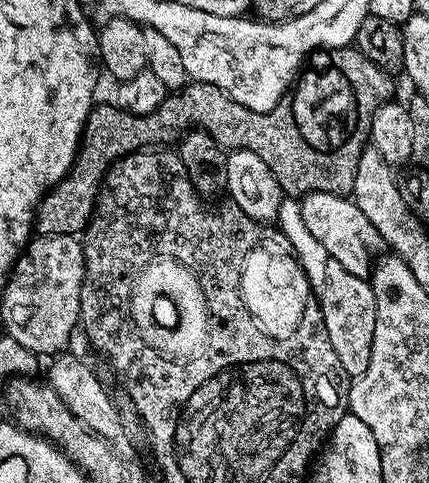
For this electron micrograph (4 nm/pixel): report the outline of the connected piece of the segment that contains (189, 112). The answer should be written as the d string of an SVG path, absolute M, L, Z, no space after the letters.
M188 81L180 90L169 93L154 113L145 115L120 111L108 101L97 102L88 114L74 165L36 206L35 230L42 235L79 236L94 213L96 194L100 191L104 174L116 160L153 145L175 144L185 132L193 129L205 131L224 149L258 153L258 157L270 165L270 173L274 173L281 192L288 197L303 197L315 191L347 196L354 185L354 173L358 171L358 157L366 146L366 143L356 143L356 151L340 155L336 147L328 147L328 135L324 135L320 143L312 143L312 139L304 133L286 133L276 137L278 131L272 129L270 119L238 105L238 101L230 98L225 91L209 83Z

